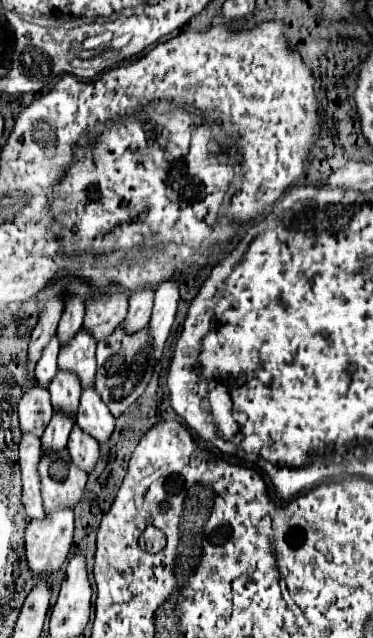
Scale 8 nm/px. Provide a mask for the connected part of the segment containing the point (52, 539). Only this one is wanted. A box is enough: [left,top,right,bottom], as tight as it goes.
[26,507,74,575]

